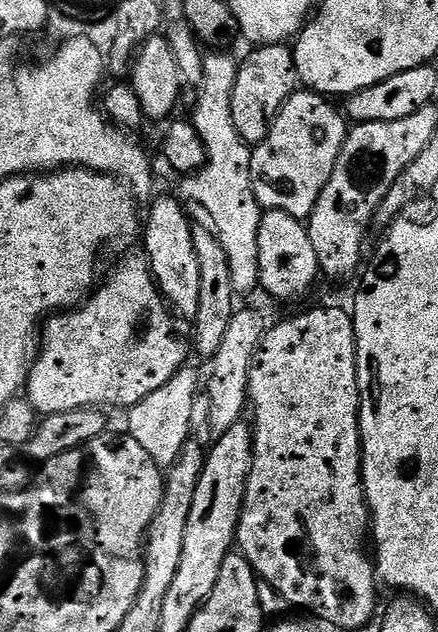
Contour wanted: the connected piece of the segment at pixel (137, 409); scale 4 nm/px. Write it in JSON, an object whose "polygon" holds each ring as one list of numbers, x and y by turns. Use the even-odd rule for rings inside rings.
{"polygon":[[190,366,180,368,175,376,170,378,170,382,152,391,127,413,129,435,141,443,142,448,164,470,175,464,194,426,192,425,194,398,190,392,190,381,194,378,194,372,191,368]]}

